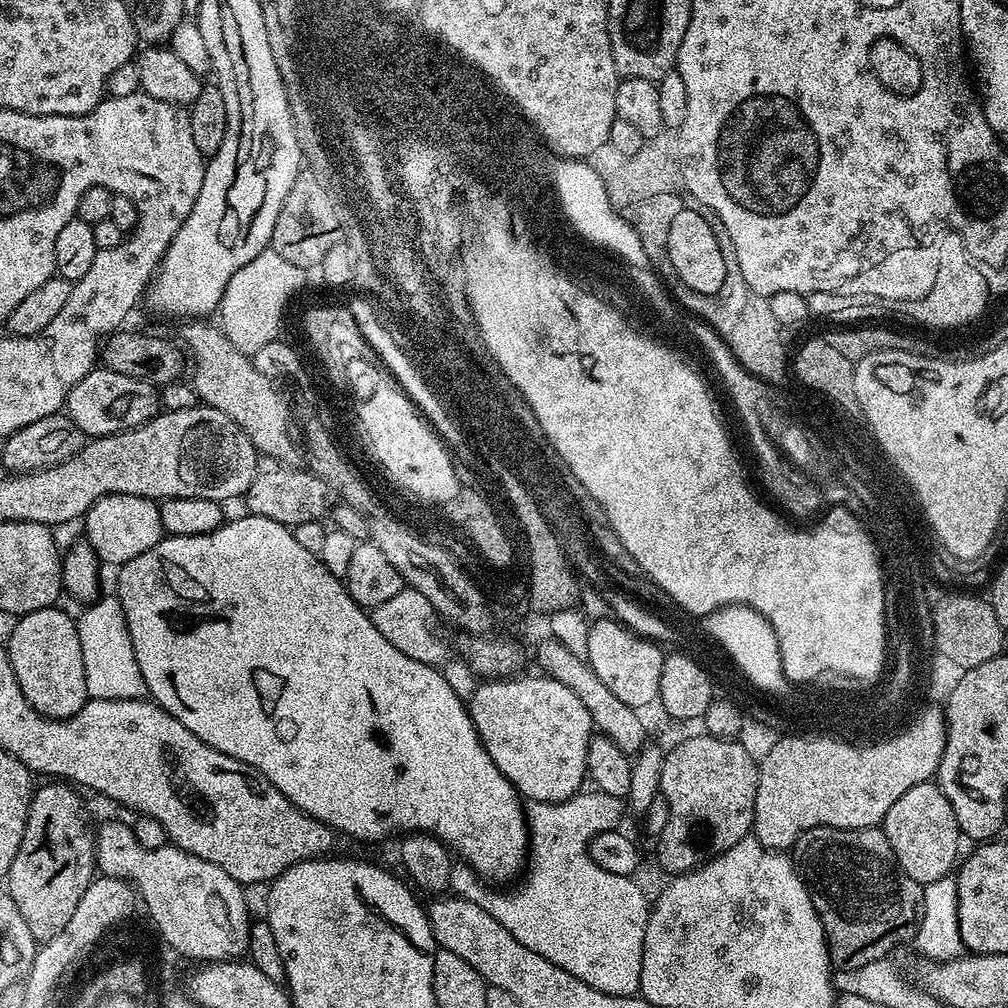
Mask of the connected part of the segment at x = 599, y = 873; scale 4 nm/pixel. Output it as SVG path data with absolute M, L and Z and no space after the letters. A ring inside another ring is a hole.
M572 799L562 800L558 804L532 802L527 805L526 819L530 829L530 867L524 885L509 896L499 896L496 892L487 892L483 888L475 871L467 866L452 869L451 891L457 897L473 900L481 904L490 915L524 948L542 954L554 966L574 974L594 990L611 996L635 996L640 990L640 963L644 953L644 932L648 928L650 900L635 884L635 879L607 873L591 860L588 853L589 840L580 836L580 840L568 840L568 824L564 824L564 812L572 812Z

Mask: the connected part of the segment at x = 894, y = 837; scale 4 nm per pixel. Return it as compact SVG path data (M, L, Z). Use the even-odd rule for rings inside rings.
M939 783L910 786L910 790L906 790L906 794L902 794L894 806L890 806L885 817L888 819L888 829L884 831L886 838L900 863L900 869L914 878L914 882L925 886L945 879L953 871L962 833L954 818L954 810L946 794L942 794Z

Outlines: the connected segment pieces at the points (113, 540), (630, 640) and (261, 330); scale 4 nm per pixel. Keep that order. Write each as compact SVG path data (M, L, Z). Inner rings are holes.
M104 496L86 514L87 543L91 544L101 561L122 566L138 554L146 554L165 535L160 504L147 496Z
M612 618L597 619L588 630L588 658L594 674L598 676L610 688L615 697L620 698L626 706L635 710L643 710L648 703L655 701L660 695L660 679L662 678L662 666L665 653L660 652L661 645L651 639L645 639L635 632L629 631L624 624Z
M268 248L234 274L227 284L218 316L219 327L244 356L252 358L266 344L281 337L284 314L292 296L300 291L308 276L307 269L287 262L277 251Z

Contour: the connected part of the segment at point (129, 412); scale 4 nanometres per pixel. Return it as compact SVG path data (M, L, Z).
M97 366L68 395L66 415L88 438L113 436L119 432L127 432L130 428L140 428L162 408L161 393L148 382L139 376L118 374L109 368Z

